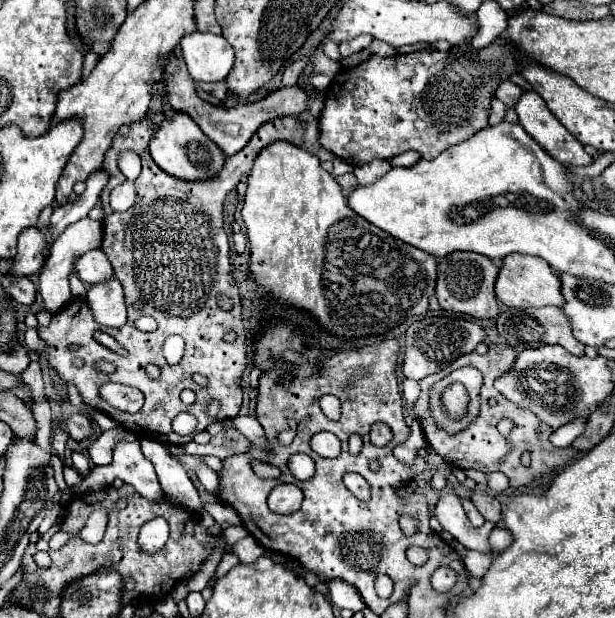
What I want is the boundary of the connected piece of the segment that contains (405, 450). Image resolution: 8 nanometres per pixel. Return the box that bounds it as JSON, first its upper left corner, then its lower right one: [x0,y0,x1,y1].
[393,425,427,465]

